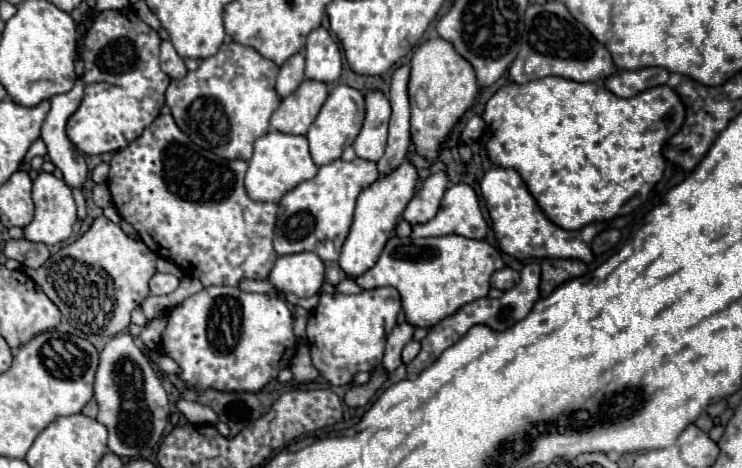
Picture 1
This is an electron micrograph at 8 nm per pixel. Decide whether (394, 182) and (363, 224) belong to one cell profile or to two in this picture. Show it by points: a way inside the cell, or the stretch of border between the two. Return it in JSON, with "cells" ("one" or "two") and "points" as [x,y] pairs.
{"cells":"one","points":[[367,208]]}

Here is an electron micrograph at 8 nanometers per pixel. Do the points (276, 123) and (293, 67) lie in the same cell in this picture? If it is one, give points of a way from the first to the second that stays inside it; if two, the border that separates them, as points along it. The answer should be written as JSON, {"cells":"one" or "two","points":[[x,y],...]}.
{"cells":"two","points":[[281,99],[286,98],[286,96],[289,96],[290,94],[293,94],[298,89],[298,86],[300,86],[300,84],[306,78]]}

